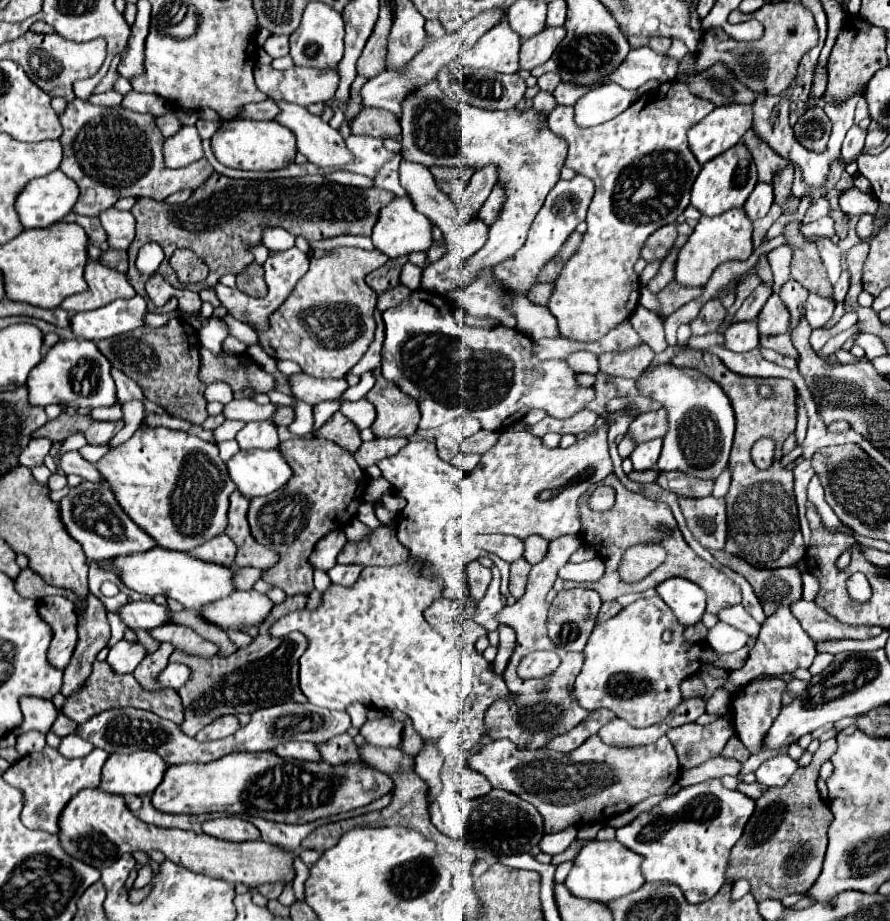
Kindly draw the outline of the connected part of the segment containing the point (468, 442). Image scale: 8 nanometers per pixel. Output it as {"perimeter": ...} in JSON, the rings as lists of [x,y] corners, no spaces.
{"perimeter":[[[480,430],[480,432],[476,432],[474,436],[470,436],[470,438],[466,438],[466,440],[462,442],[462,452],[466,452],[466,454],[468,454],[468,452],[484,454],[484,452],[488,452],[490,448],[496,446],[498,438],[500,438],[500,432]]]}

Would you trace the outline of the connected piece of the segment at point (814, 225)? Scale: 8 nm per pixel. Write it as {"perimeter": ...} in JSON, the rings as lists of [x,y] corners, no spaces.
{"perimeter":[[[824,216],[809,224],[802,224],[801,230],[804,236],[815,234],[824,237],[831,237],[835,234],[834,222],[829,216]]]}

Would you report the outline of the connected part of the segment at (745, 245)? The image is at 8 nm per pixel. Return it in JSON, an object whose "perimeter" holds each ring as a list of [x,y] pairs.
{"perimeter":[[[730,210],[716,218],[700,218],[688,242],[680,248],[676,260],[676,282],[682,286],[704,286],[714,268],[726,260],[748,260],[752,254],[752,222],[744,210]]]}

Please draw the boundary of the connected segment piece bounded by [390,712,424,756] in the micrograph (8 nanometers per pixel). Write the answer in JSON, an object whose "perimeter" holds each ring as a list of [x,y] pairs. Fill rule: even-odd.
{"perimeter":[[[390,712],[396,720],[402,720],[404,722],[404,740],[402,740],[402,744],[400,744],[400,748],[404,750],[404,752],[408,752],[408,754],[412,754],[412,756],[416,756],[418,752],[420,752],[420,748],[422,748],[422,738],[420,738],[420,734],[414,730],[414,724],[412,724],[412,720],[404,714],[404,712]]]}

